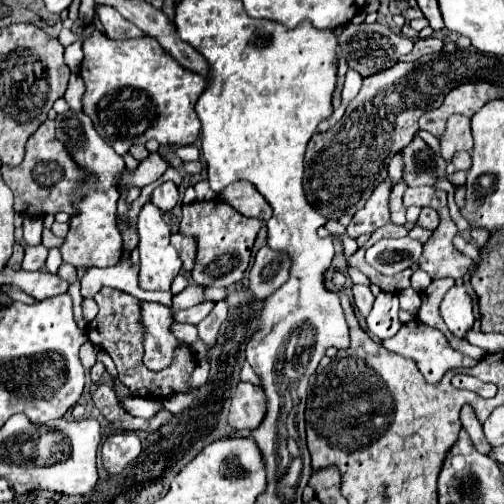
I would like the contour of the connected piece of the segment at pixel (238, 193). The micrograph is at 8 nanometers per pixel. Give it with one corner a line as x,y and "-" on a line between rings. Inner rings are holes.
236,181
228,187
224,187
224,191
220,191
218,197
224,203
228,203
230,207
234,207
234,211
238,211
244,217
256,217
264,223
272,217
272,207
268,205
268,201
262,199
262,195
256,191
256,187
244,183
244,181

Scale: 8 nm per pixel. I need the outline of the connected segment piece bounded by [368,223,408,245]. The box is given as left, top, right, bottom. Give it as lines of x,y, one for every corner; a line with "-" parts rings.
386,223
384,227
380,227
380,231
374,231
374,233
372,233
372,237
370,237
368,245
376,243
378,239
401,238
407,235
408,231
406,230
406,227
398,227
398,225
394,225
394,223

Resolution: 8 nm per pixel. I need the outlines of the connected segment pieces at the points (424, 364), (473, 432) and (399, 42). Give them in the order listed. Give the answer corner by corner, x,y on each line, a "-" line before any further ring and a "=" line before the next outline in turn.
410,321
406,325
400,327
400,331
390,337
390,339
384,339
382,345
388,349
388,351
394,351
402,357
410,357
418,363
418,369
422,371
424,379
428,383
438,383
446,371
450,369
460,369
460,367
474,367
476,365
476,359
472,357
462,357
458,351
454,351
452,347
448,347
448,341
446,337
440,333
440,331
434,331
432,327
420,323
420,321
=
464,405
462,415
460,415
460,421
462,421
462,427
466,429
466,433
470,435
470,439
472,439
472,443
474,443
474,447
476,447
480,453
490,455
492,447
490,447
490,443
486,441
484,431
482,431
482,423
476,419
476,413
474,413
474,409
472,409
472,407
=
380,23
346,25
344,33
338,37
338,43
340,43
340,49
342,49
346,61
348,61
348,67
358,71
362,77
374,75
376,71
384,71
384,69
396,65
398,59
402,57
402,53
410,53
414,47
412,39
408,39
400,33
394,33
392,29
388,29
386,25
380,25

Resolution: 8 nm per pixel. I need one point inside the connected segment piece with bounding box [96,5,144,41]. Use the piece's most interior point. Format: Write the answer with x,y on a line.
117,27

